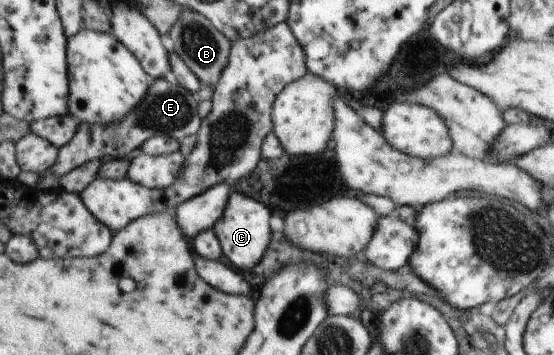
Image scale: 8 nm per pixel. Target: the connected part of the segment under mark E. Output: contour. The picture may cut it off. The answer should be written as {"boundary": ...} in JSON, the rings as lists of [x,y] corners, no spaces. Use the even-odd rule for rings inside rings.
{"boundary":[[[160,77],[153,81],[146,93],[146,96],[143,98],[143,101],[136,105],[125,118],[119,121],[112,121],[111,125],[103,124],[90,124],[89,122],[82,122],[77,130],[76,134],[72,137],[72,140],[58,148],[58,158],[56,159],[56,164],[45,170],[44,173],[31,173],[30,171],[23,171],[19,174],[17,179],[24,185],[28,187],[36,188],[38,180],[43,174],[52,173],[56,177],[60,178],[69,172],[72,172],[75,168],[92,161],[94,159],[107,159],[107,158],[125,158],[131,157],[135,153],[138,153],[141,146],[149,139],[155,136],[164,135],[168,138],[175,138],[176,140],[182,141],[186,136],[191,134],[197,134],[201,125],[201,118],[198,115],[198,103],[199,98],[198,94],[191,93],[189,90],[186,90],[180,83],[170,82],[166,77]]]}

